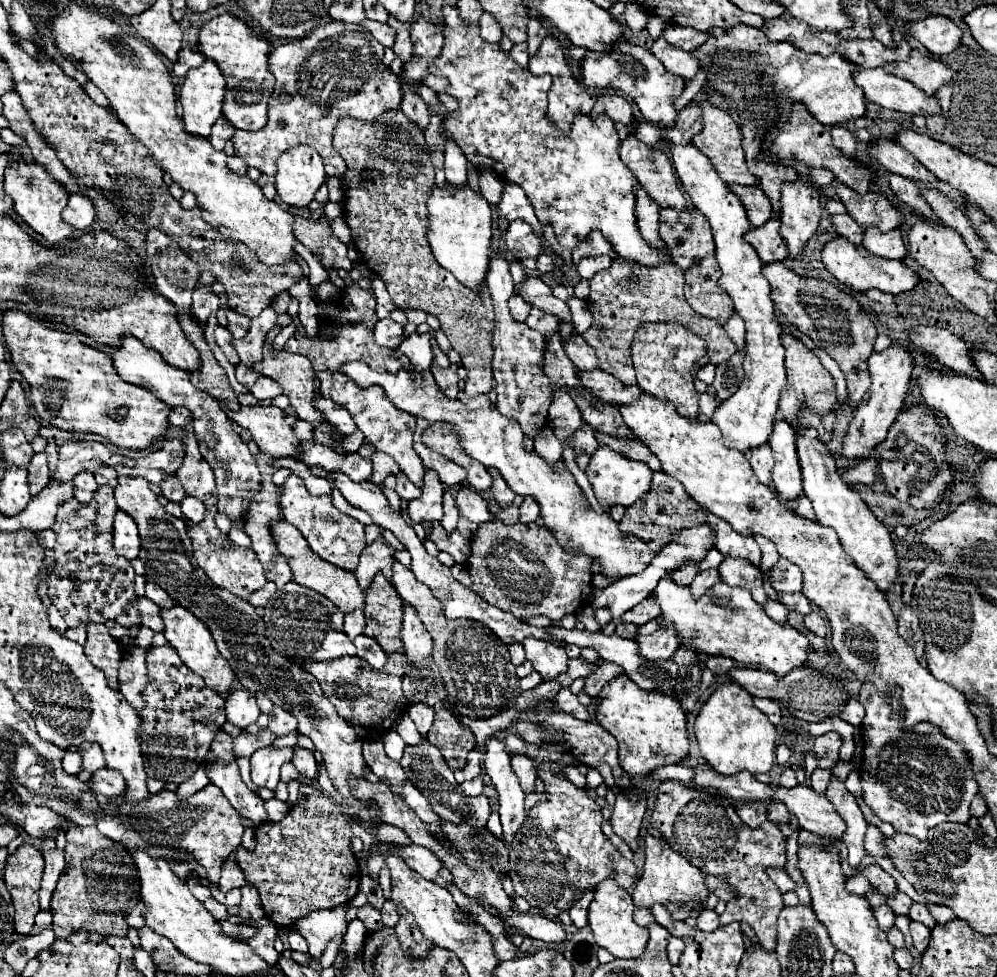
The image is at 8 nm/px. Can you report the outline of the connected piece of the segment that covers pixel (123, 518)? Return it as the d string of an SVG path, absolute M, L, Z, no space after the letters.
M118 511L114 517L114 549L118 555L122 555L128 561L136 559L140 553L136 523L122 511Z

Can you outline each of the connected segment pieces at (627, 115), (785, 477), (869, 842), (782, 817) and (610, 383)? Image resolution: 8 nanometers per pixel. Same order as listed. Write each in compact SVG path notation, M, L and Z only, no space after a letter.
M616 93L598 95L598 101L594 103L594 107L590 111L590 117L598 117L602 113L606 113L614 123L628 125L630 119L632 119L630 103L622 95L616 95Z
M776 421L774 431L768 439L768 445L774 451L774 471L772 483L782 501L792 501L804 495L802 491L802 471L796 455L796 437L792 427L786 421Z
M868 825L868 831L866 831L866 851L870 855L876 855L876 857L886 857L886 849L882 845L882 839L884 839L884 835L878 831L878 827Z
M770 803L768 805L768 819L772 823L780 823L780 821L788 821L788 809L784 803Z
M578 369L578 379L582 381L582 385L586 389L590 389L590 393L606 403L632 403L634 399L640 397L640 387L632 385L624 385L622 381L614 379L614 375L608 375L600 369L594 371L580 371Z

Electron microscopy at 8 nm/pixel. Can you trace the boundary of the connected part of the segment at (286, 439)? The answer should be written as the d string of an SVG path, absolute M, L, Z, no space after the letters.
M274 405L268 407L240 407L238 413L228 411L232 421L238 421L242 429L252 433L252 439L260 451L272 457L300 459L300 439L294 435L294 427L284 421L284 411Z

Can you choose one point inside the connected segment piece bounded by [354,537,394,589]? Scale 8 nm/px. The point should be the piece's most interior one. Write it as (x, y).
(377, 556)

